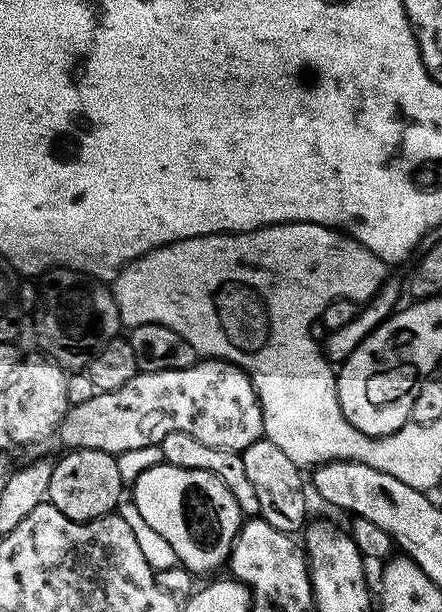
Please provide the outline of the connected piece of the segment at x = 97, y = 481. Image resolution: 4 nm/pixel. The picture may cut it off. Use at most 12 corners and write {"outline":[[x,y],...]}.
{"outline":[[71,449],[54,460],[47,499],[82,523],[125,495],[116,456]]}

